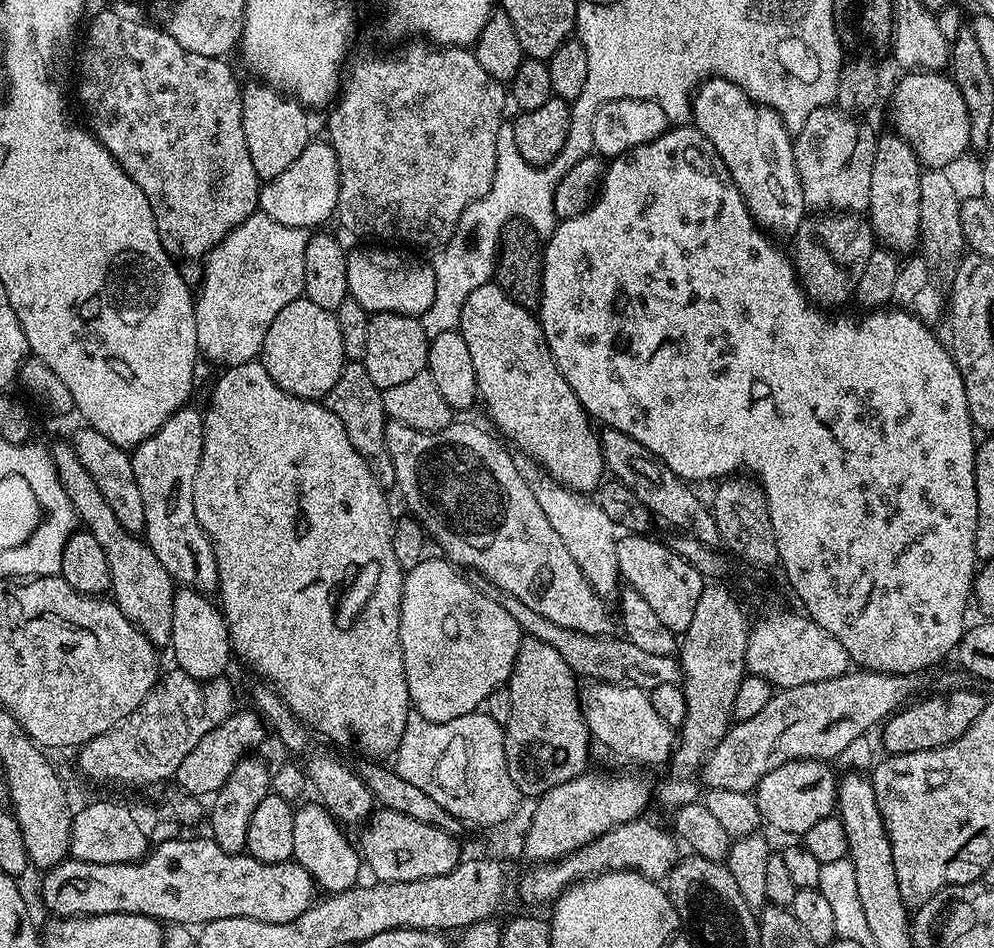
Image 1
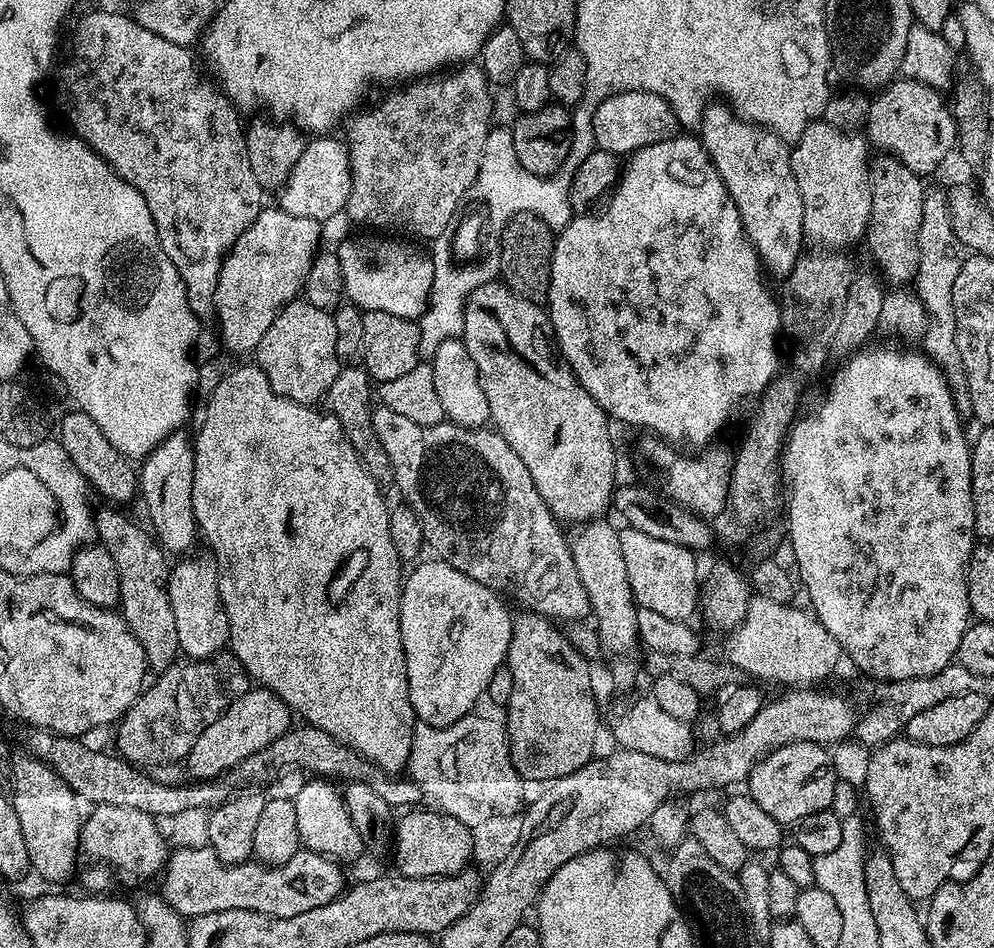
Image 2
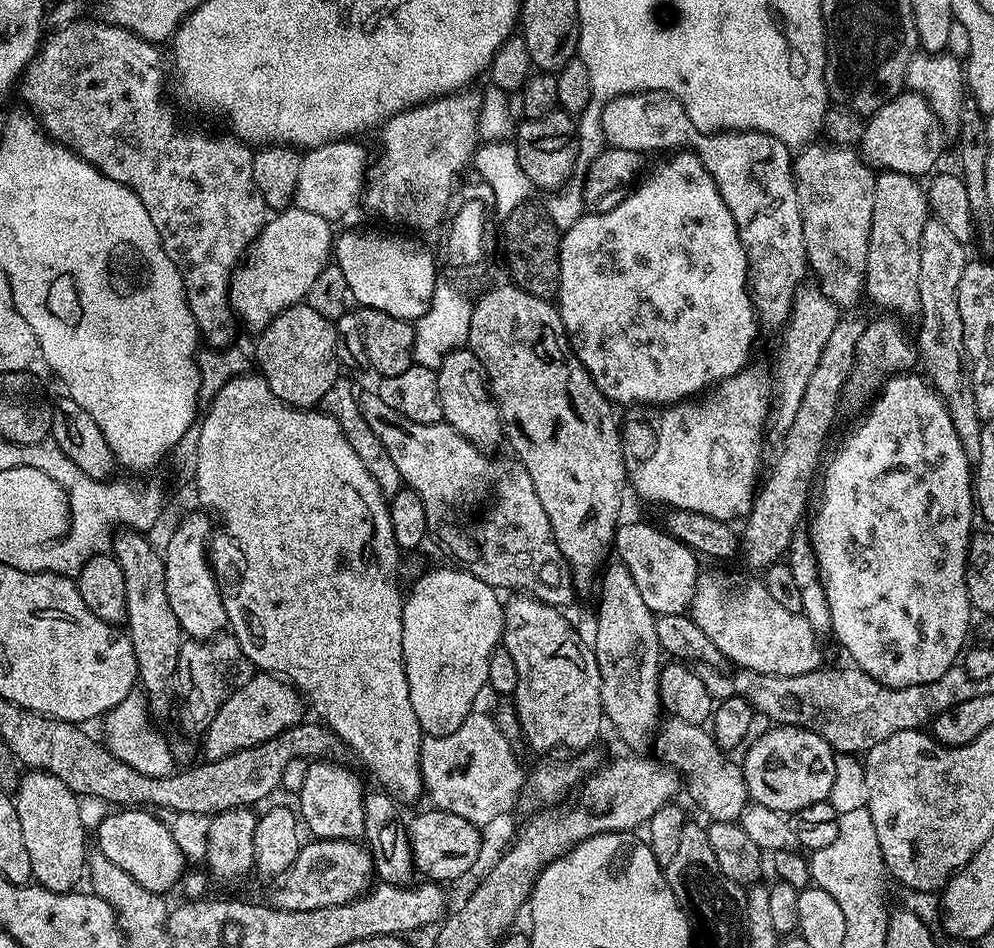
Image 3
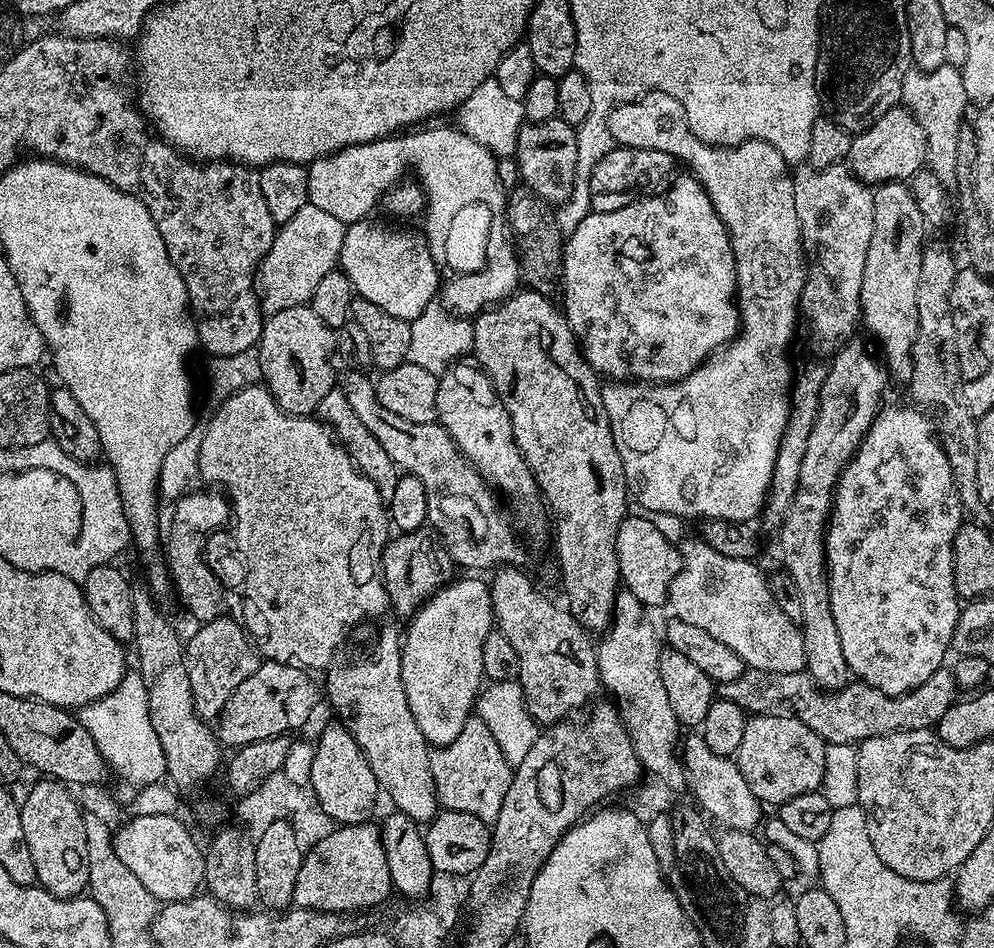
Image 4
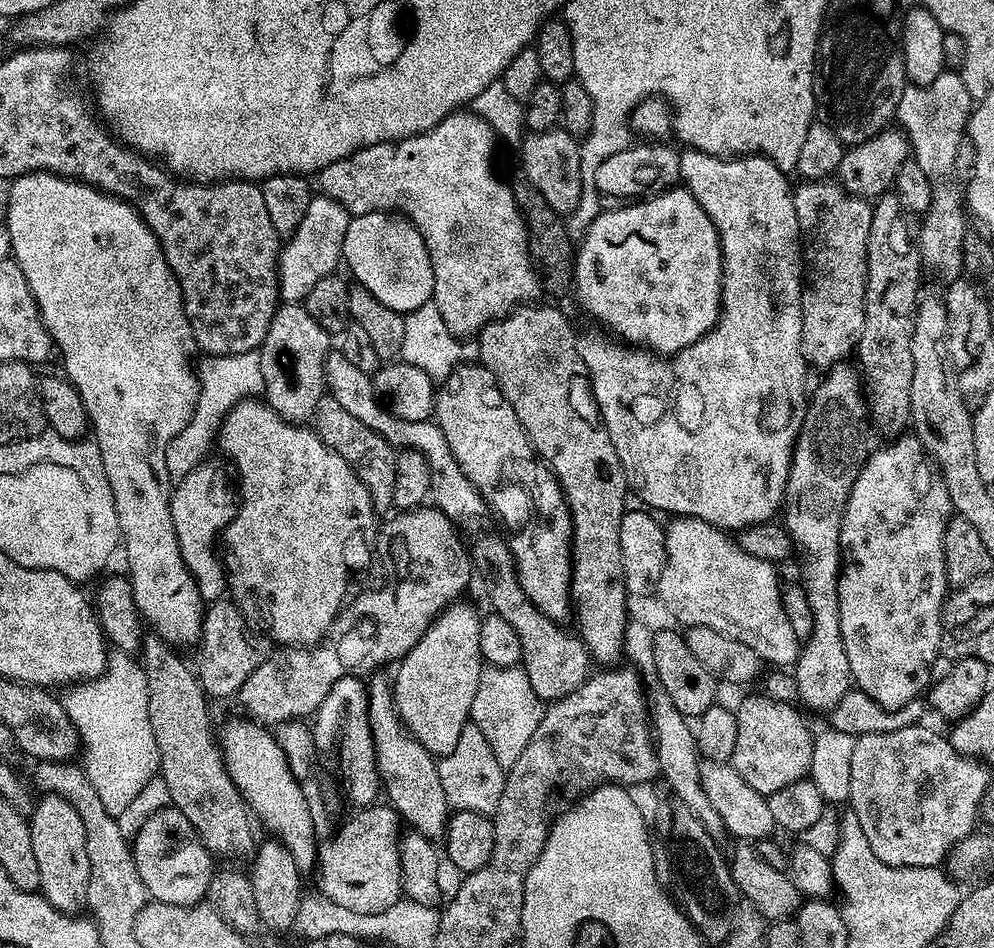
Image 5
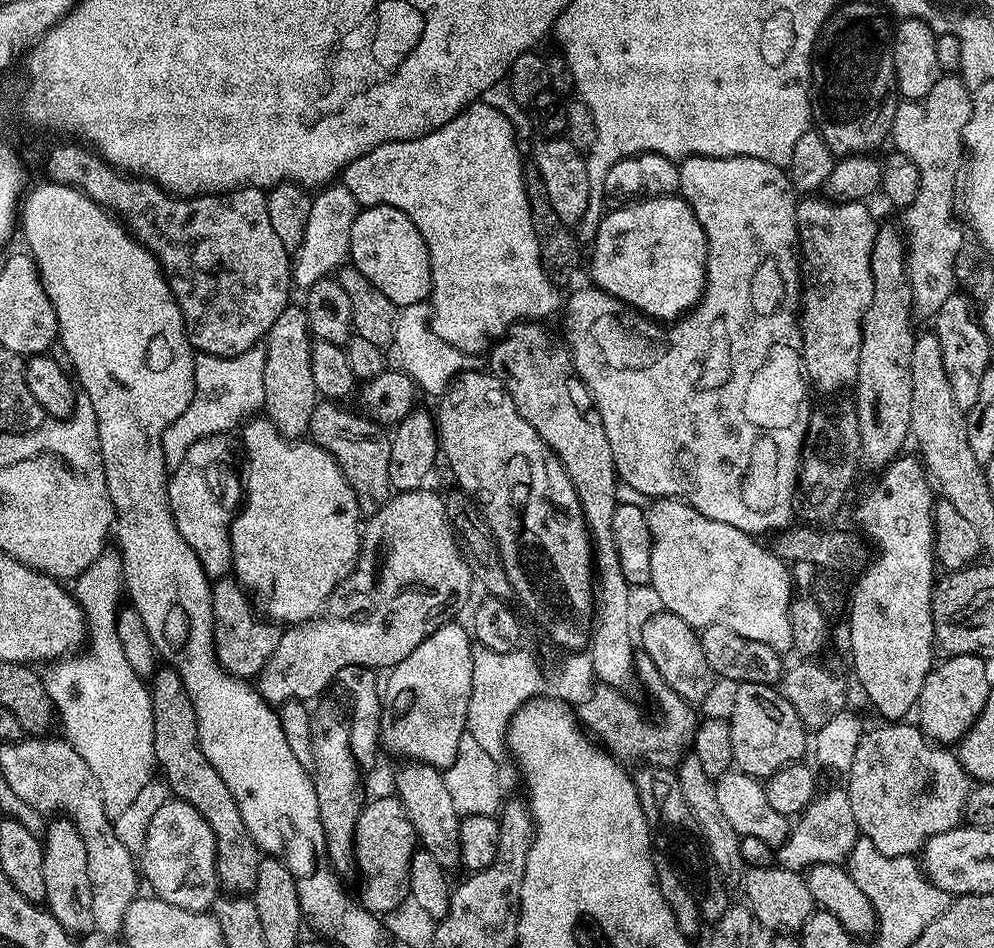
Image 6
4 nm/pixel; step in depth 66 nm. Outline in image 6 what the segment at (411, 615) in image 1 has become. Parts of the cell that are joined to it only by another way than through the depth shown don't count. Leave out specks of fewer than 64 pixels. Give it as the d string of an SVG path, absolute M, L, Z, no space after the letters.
M445 622L434 634L430 634L411 654L406 654L387 673L388 681L382 684L382 707L380 709L380 735L385 749L404 756L405 761L429 764L441 770L449 768L458 754L458 742L466 735L466 710L470 706L472 685L473 637L469 629L460 624Z

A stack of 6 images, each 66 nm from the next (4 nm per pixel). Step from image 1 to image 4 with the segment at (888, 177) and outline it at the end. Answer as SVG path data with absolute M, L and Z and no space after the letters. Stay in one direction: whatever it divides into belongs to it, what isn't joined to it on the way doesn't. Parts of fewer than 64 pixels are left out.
M907 183L881 184L873 191L872 197L874 234L870 234L870 250L866 250L866 266L862 270L860 314L863 327L868 327L869 334L876 339L875 347L882 357L884 367L888 369L889 377L893 381L908 382L912 379L912 347L918 334L918 273L922 271L926 221L922 210L918 210L918 202L914 202L914 194Z

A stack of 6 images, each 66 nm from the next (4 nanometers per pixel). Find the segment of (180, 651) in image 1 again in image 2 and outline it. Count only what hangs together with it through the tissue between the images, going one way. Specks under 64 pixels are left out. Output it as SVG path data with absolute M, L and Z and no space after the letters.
M205 554L205 556L192 556L189 555L187 558L180 558L180 560L171 565L170 571L168 573L168 593L170 594L170 607L174 609L174 623L178 629L178 642L180 643L180 651L183 653L187 659L190 660L209 660L211 656L215 656L223 651L225 651L226 645L228 644L228 619L226 618L226 610L224 609L224 604L220 601L220 587L216 581L218 575L218 569L214 563L213 557L211 555Z

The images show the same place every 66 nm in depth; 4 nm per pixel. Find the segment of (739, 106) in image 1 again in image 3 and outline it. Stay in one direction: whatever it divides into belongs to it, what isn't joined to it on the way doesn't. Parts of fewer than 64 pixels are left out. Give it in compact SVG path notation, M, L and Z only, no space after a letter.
M712 132L712 140L700 140L700 149L695 153L706 166L710 178L714 178L722 194L722 202L726 202L730 214L734 214L734 222L746 250L748 290L752 293L752 305L756 308L759 323L779 329L788 319L794 294L809 271L796 177L792 174L793 153L785 144L778 142L778 138L761 132Z

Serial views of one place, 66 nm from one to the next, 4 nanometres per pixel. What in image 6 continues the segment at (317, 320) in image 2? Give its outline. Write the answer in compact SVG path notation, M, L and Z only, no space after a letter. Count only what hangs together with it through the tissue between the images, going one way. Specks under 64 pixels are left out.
M300 306L284 308L266 337L265 398L262 408L267 419L284 436L303 437L310 426L310 414L314 414L314 406L318 403L314 374L310 370L313 343L308 319Z

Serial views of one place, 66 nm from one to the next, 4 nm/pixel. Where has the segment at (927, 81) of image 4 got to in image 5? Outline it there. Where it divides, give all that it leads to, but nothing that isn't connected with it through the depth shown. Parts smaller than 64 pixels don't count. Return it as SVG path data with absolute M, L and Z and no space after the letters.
M946 70L934 78L929 84L909 83L902 90L902 98L896 107L896 120L905 136L908 138L911 159L922 166L922 174L932 187L932 201L927 212L923 213L924 220L918 224L918 247L920 258L925 269L928 268L936 276L941 276L944 282L951 282L963 273L962 242L965 232L969 231L970 224L964 221L966 217L966 196L962 191L962 180L956 177L956 163L961 159L958 154L958 142L965 139L968 127L968 117L972 115L974 98L970 90L966 90L966 82L961 78L959 71Z

